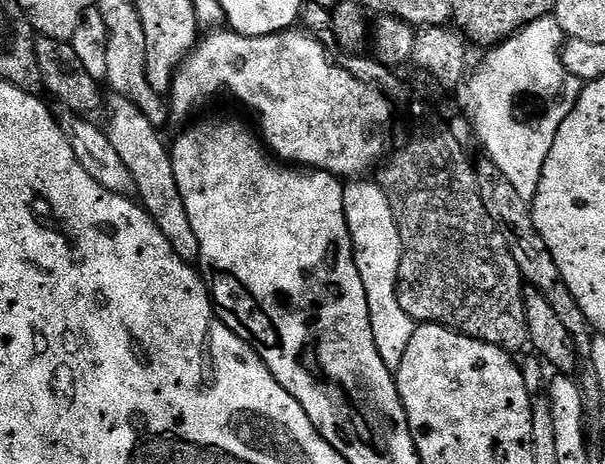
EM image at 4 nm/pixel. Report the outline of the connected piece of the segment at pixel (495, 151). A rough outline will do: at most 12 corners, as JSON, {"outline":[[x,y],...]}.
{"outline":[[556,16],[467,81],[484,156],[528,202],[583,88]]}

